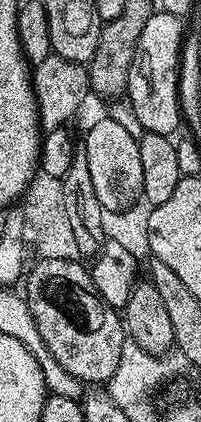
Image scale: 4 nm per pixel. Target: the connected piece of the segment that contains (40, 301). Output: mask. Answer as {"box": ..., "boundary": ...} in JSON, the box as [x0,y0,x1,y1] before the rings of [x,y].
{"box":[25,257,125,384],"boundary":[[[40,257],[37,262],[26,271],[25,297],[45,346],[61,368],[81,383],[107,384],[120,363],[125,337],[120,311],[99,297],[91,271],[82,261]]]}

